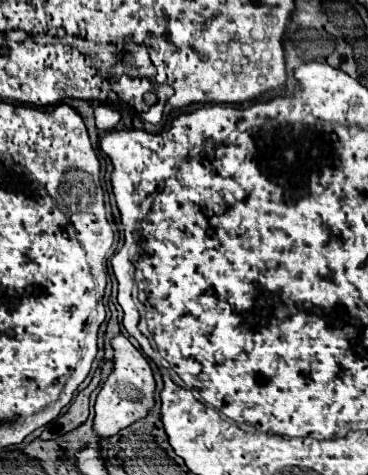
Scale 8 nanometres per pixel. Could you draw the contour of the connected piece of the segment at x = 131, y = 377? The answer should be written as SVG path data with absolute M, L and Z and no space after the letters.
M122 334L112 340L112 346L116 350L114 372L108 376L102 390L98 392L96 406L94 406L96 416L94 416L92 430L98 438L112 438L122 428L128 428L132 422L136 422L140 418L146 418L150 414L150 410L154 408L156 382L154 382L152 368L146 362L146 358Z

